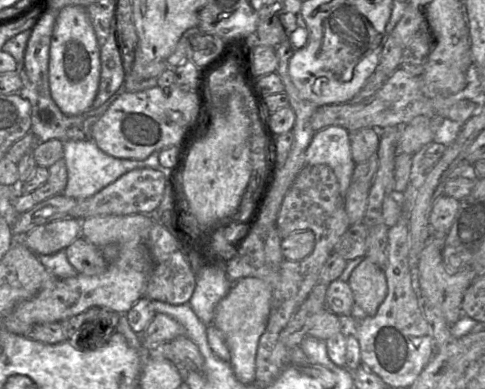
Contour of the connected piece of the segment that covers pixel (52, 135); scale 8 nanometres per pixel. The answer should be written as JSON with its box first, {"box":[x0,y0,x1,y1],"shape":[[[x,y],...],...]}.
{"box":[16,63,125,142],"shape":[[[17,63],[16,72],[22,79],[22,88],[19,91],[20,96],[28,100],[31,105],[31,131],[37,136],[39,142],[46,142],[52,139],[58,139],[61,142],[68,140],[91,140],[91,130],[94,124],[103,116],[108,110],[113,101],[123,92],[125,92],[124,84],[120,89],[109,98],[102,106],[97,109],[89,109],[86,112],[76,115],[69,116],[64,114],[60,108],[56,105],[52,97],[46,97],[41,94],[35,85],[29,80],[26,75],[26,71],[23,68],[23,64]]]}

